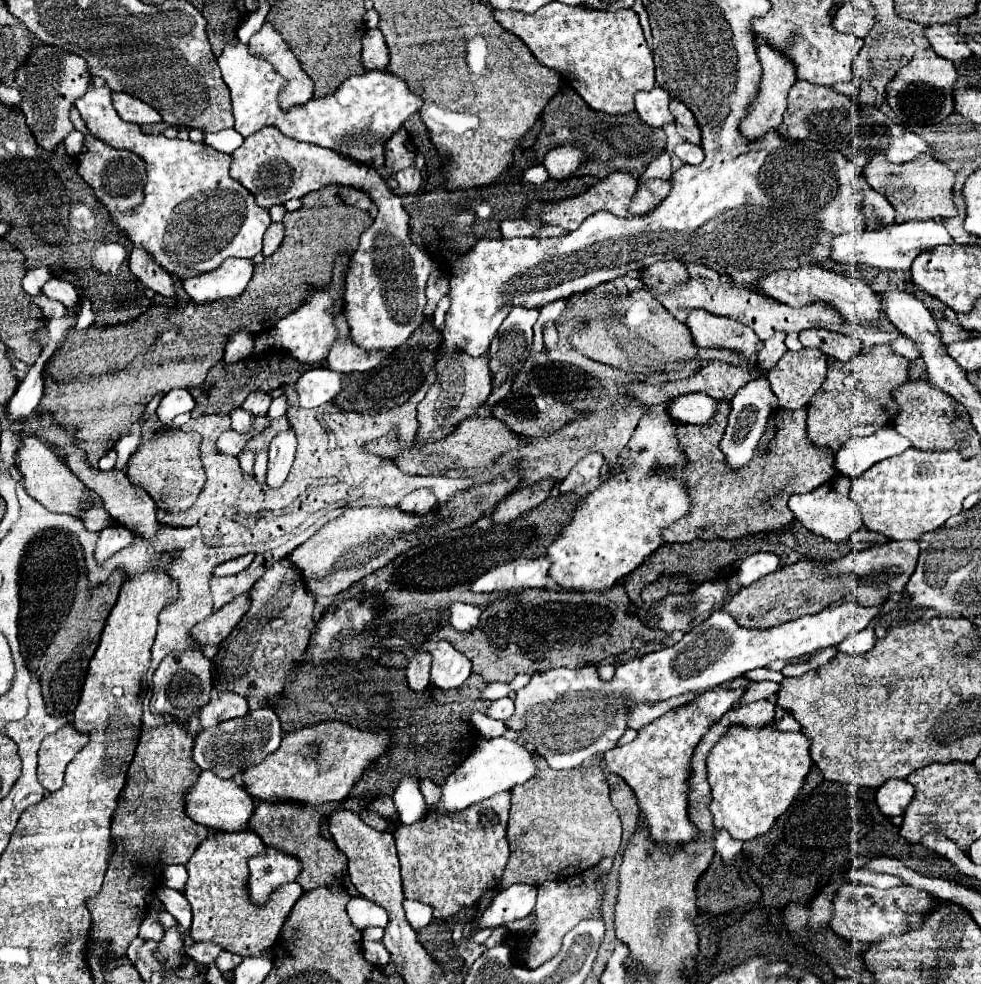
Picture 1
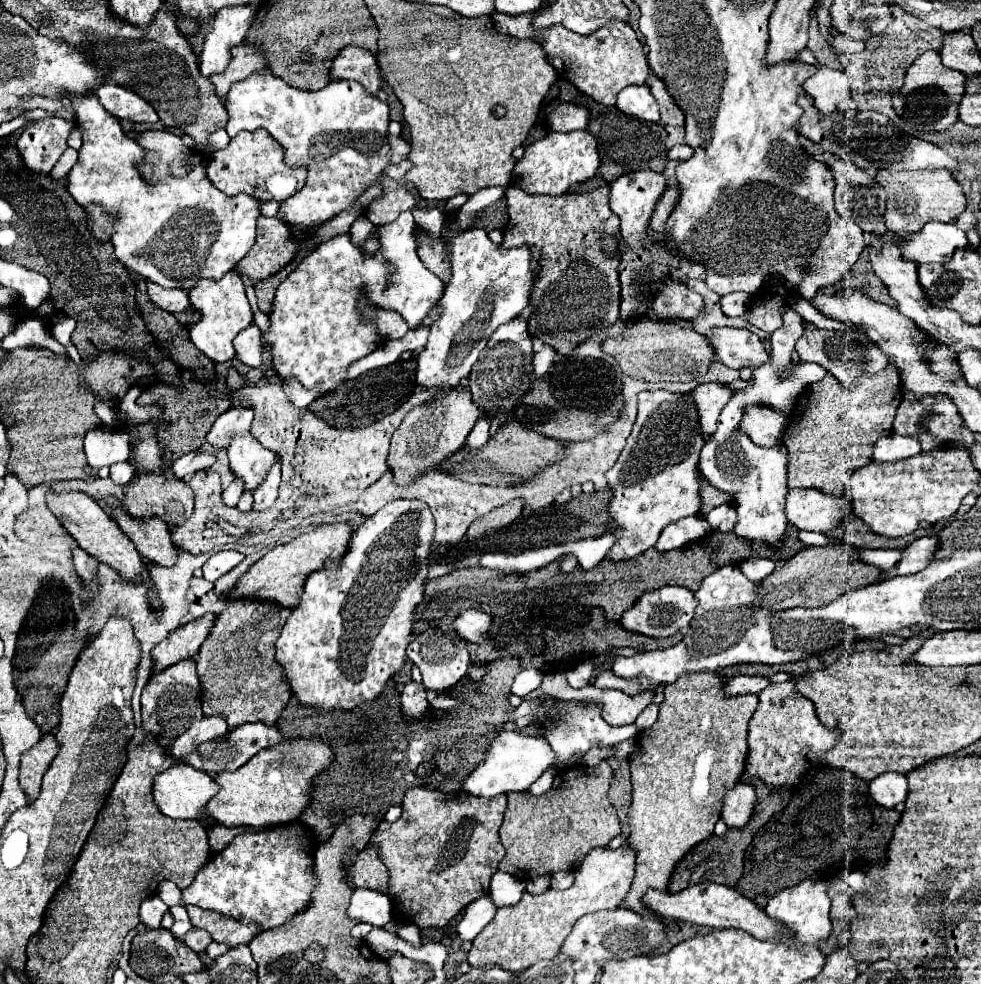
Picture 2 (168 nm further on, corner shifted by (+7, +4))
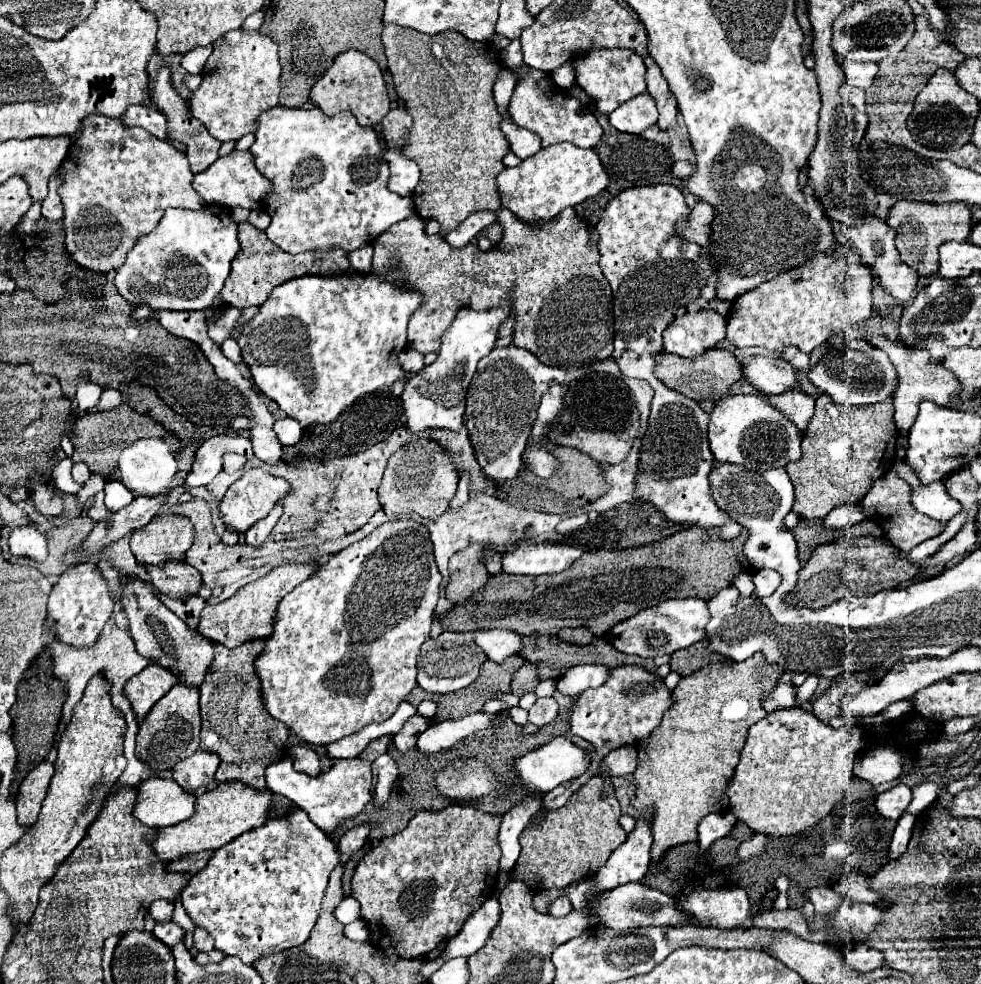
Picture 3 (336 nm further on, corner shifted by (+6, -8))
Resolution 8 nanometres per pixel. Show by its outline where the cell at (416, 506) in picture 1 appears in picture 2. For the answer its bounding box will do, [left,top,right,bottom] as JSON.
[276,499,434,711]

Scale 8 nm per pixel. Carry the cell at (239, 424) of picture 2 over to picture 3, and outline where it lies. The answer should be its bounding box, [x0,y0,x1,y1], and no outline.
[185,433,251,487]

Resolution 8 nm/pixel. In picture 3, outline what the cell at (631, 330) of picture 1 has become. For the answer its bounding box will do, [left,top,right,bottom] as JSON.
[655,347,741,401]

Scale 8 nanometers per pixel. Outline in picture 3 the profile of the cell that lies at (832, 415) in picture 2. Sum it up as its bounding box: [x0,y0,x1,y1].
[785,393,897,519]

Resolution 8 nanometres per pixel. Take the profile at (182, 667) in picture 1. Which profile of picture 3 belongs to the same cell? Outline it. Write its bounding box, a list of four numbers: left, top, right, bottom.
[135,683,201,769]

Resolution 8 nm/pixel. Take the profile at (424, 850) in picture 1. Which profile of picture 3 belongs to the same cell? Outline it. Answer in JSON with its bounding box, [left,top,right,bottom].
[351,805,501,959]

